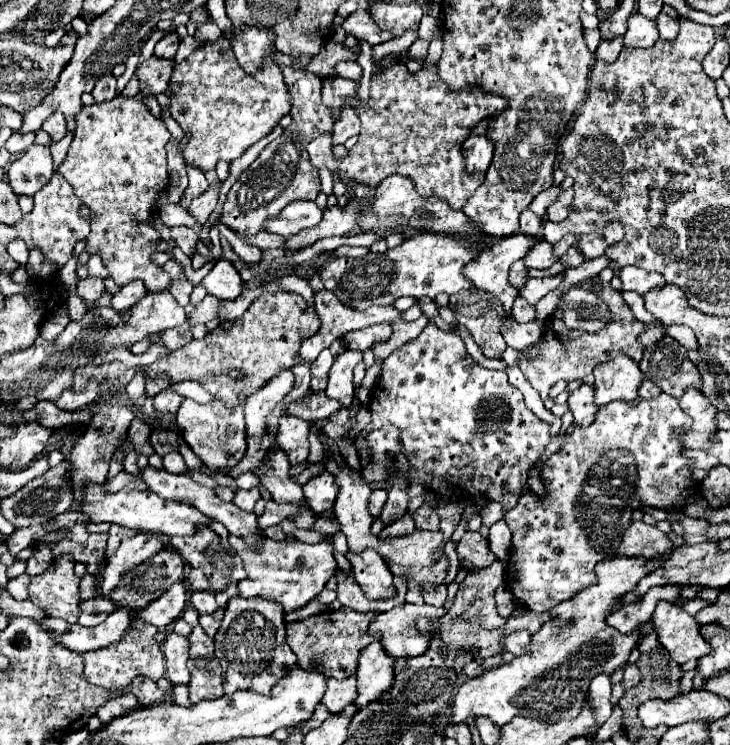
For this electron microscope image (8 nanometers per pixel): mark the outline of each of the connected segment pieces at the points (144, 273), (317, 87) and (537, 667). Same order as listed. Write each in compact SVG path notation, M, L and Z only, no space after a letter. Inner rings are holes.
M114 97L112 101L84 105L80 113L76 113L76 129L74 141L68 149L66 159L58 167L58 171L68 179L74 187L76 197L90 209L92 213L92 231L86 237L86 251L100 257L116 281L116 285L128 285L132 281L142 281L150 293L168 291L170 273L158 265L152 255L158 251L162 237L154 229L154 203L168 187L168 169L166 169L166 143L170 141L170 131L166 129L162 119L156 119L148 107L136 97Z
M280 65L284 67L284 79L288 79L288 89L292 93L292 101L294 101L294 109L292 109L292 125L284 129L284 133L272 141L270 145L264 147L264 151L258 155L258 159L240 175L240 179L236 181L236 185L230 189L228 197L226 197L226 203L222 207L222 213L218 217L220 223L228 225L234 233L242 235L242 237L254 237L256 233L264 231L264 221L270 219L270 217L278 217L280 211L296 201L296 199L310 199L314 201L316 195L320 193L320 177L318 177L318 169L312 167L310 163L310 157L308 157L308 151L306 151L306 145L316 139L320 133L328 133L332 131L332 125L334 125L334 115L332 115L332 109L326 107L322 103L322 79L316 77L314 73L304 73L304 71L298 71L298 69L292 69L292 67L286 67L286 65Z
M616 557L596 565L598 583L550 609L554 619L544 623L532 637L528 653L516 657L512 663L486 671L480 677L468 679L458 689L450 723L468 723L470 715L486 715L498 727L506 725L516 715L532 717L538 721L560 721L576 717L576 713L580 713L584 697L588 695L590 679L598 673L612 675L614 669L628 661L630 651L640 641L638 629L622 635L616 629L604 625L604 619L610 605L624 593L634 589L640 577L644 577L648 569L654 569L654 565L656 559L644 557ZM570 619L574 621L574 625L562 629L560 625Z

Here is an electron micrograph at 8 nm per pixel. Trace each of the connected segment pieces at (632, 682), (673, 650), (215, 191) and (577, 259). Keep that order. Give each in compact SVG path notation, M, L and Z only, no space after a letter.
M628 665L626 671L624 671L624 685L626 687L636 687L640 683L642 675L640 675L640 669L636 665Z
M658 601L652 623L660 637L660 643L680 665L688 659L700 659L712 651L712 647L700 633L700 625L682 609L680 603Z
M218 181L216 185L210 185L202 195L198 195L196 199L192 199L192 205L190 205L190 213L196 217L196 221L200 225L204 225L210 217L210 213L216 209L216 203L218 203L218 195L220 195L220 187L222 187L222 181Z
M572 246L562 255L562 263L566 263L568 267L578 267L578 265L584 263L584 257L576 247Z

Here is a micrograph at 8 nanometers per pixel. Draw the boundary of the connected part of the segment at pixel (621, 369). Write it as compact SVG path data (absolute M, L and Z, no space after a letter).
M618 355L606 363L600 363L594 369L596 377L596 405L606 405L616 399L624 401L636 401L638 399L638 387L644 379L642 371L638 369L638 363L630 357Z

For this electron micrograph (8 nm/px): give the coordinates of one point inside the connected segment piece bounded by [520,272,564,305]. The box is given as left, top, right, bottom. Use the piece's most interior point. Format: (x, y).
(536, 287)

